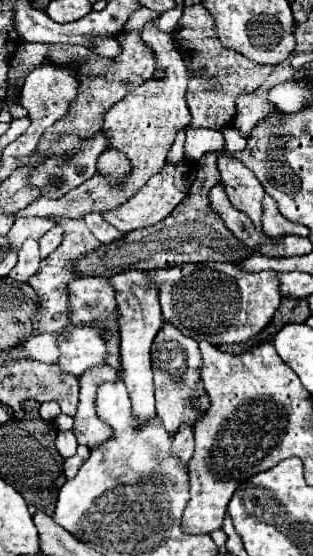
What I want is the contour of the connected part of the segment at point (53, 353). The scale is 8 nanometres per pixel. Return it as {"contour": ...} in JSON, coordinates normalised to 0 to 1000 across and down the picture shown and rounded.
{"contour":[[[102,601],[70,626],[70,640],[147,655],[173,655],[173,644],[185,640],[185,626],[173,619],[166,601]]]}

